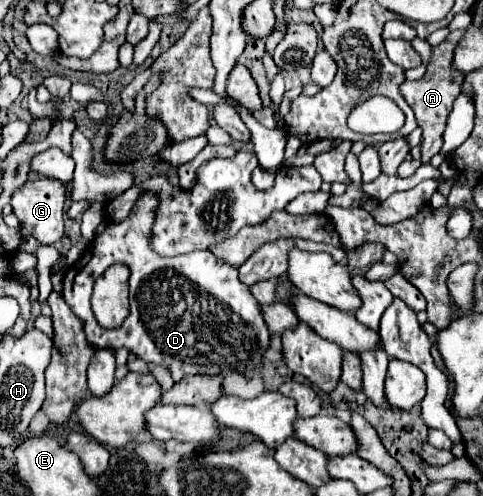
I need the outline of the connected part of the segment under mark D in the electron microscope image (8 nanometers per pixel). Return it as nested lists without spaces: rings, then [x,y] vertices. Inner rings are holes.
[[[143,192],[131,214],[117,224],[111,222],[93,240],[87,252],[63,274],[63,300],[83,322],[85,336],[91,326],[93,346],[109,350],[123,346],[145,362],[169,368],[173,380],[181,380],[189,374],[241,374],[241,364],[249,370],[255,368],[269,346],[269,330],[261,316],[261,304],[257,304],[251,296],[249,286],[239,280],[237,268],[215,258],[209,250],[159,256],[151,248],[151,226],[155,222],[157,208],[159,198],[153,192]],[[115,262],[125,262],[131,270],[131,312],[121,328],[105,330],[97,324],[89,300],[93,280]]]

